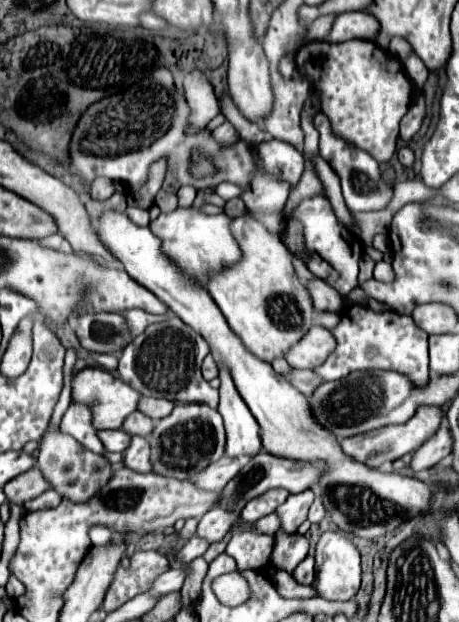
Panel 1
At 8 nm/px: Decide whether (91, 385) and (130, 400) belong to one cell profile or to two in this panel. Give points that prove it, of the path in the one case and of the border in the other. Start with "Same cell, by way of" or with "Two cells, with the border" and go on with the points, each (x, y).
Same cell, by way of (110, 393)

